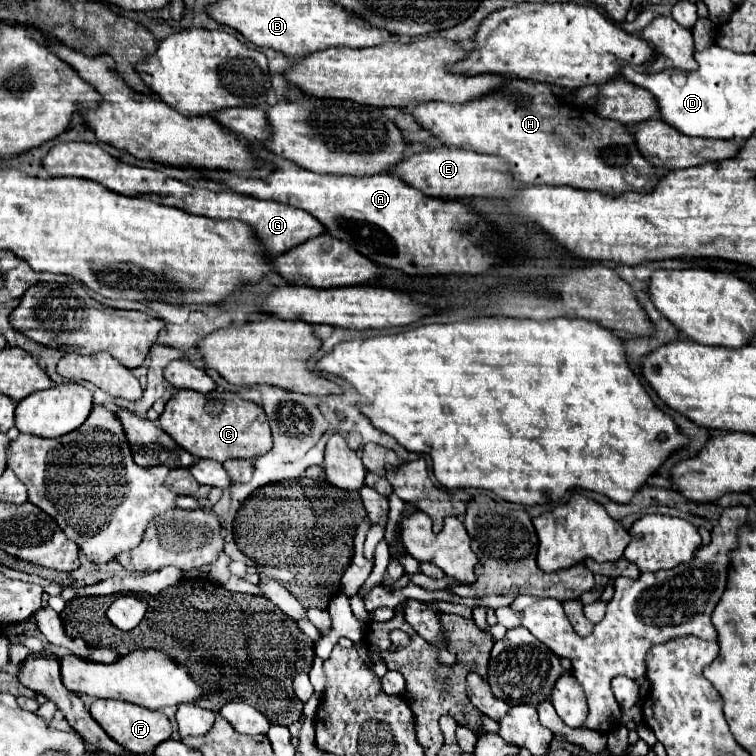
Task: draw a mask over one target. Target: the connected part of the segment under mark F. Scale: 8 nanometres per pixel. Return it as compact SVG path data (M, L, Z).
M96 699L96 701L90 705L90 715L94 717L94 721L96 721L116 743L120 743L126 751L136 753L136 755L146 755L146 753L152 751L158 743L170 739L170 735L172 735L172 723L170 723L170 719L168 719L162 711L144 709L144 707L140 707L140 705L126 703L126 701Z

